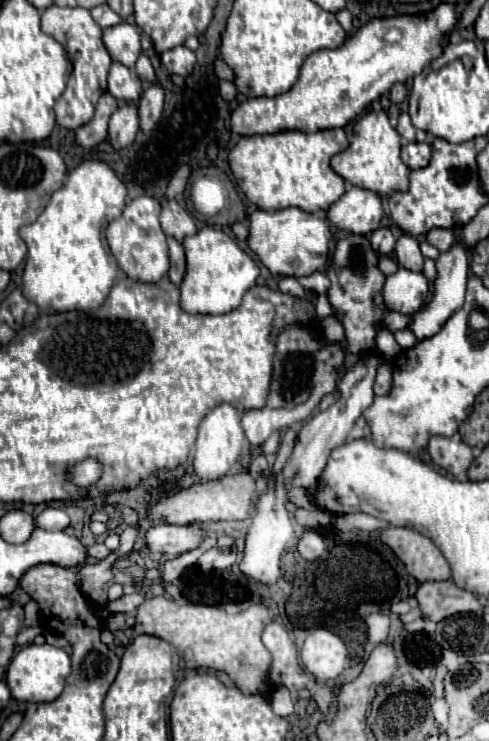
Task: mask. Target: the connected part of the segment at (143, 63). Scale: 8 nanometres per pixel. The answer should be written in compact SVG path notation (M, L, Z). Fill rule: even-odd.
M140 55L138 57L138 61L136 61L136 73L138 73L138 77L144 81L144 83L152 83L154 79L156 79L156 75L154 75L154 69L152 69L152 63L150 63L150 59L148 59L148 55Z

